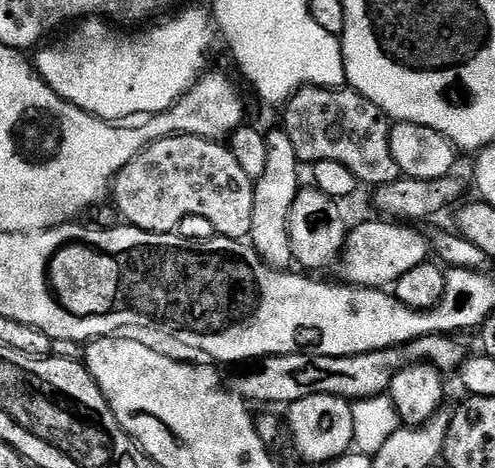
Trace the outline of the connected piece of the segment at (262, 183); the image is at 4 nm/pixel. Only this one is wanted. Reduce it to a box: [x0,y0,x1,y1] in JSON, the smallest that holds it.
[250,128,300,272]

